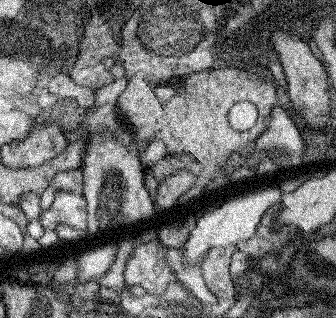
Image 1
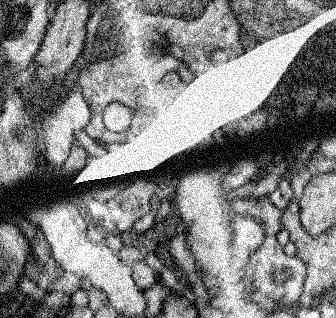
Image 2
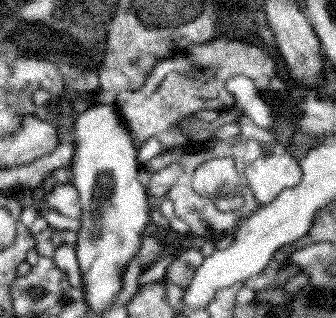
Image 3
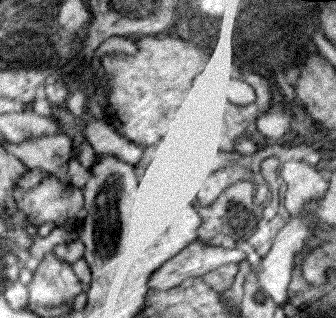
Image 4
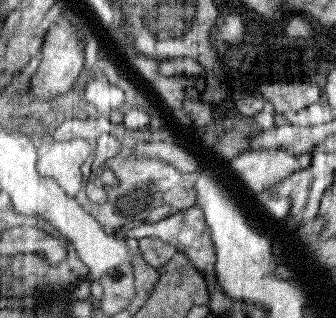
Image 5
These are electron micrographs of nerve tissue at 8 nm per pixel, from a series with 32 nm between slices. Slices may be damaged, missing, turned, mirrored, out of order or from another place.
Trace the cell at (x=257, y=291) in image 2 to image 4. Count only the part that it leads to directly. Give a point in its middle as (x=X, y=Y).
(x=50, y=293)

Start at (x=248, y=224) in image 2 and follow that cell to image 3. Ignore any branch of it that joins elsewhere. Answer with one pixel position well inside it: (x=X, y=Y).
(x=64, y=258)

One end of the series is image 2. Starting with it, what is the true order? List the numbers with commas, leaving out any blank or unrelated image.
2, 3, 1, 5, 4

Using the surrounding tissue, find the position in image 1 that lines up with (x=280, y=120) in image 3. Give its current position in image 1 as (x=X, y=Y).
(x=316, y=147)

